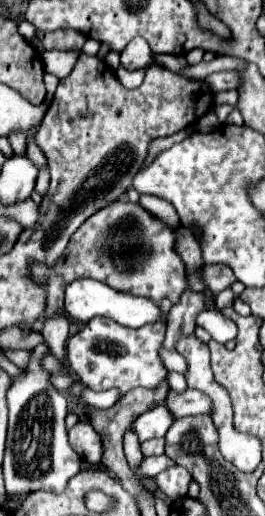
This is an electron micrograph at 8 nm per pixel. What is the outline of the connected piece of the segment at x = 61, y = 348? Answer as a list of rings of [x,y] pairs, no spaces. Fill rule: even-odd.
[[[56,313],[56,317],[48,317],[48,321],[44,323],[44,329],[42,329],[42,335],[44,335],[46,343],[50,345],[52,353],[64,363],[64,367],[62,367],[64,375],[68,375],[68,365],[66,365],[68,329],[70,329],[70,321],[64,317],[64,313]]]

